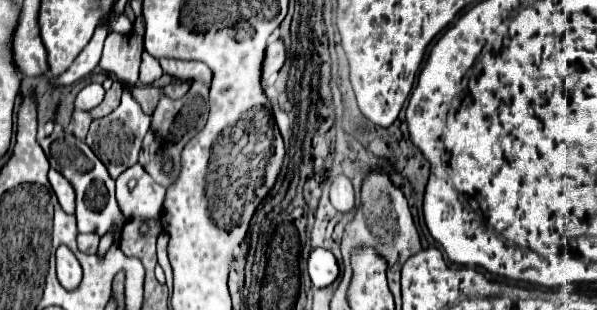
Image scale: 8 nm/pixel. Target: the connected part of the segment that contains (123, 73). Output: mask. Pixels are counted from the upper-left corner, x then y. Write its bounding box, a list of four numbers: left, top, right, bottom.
[99,30,143,86]

